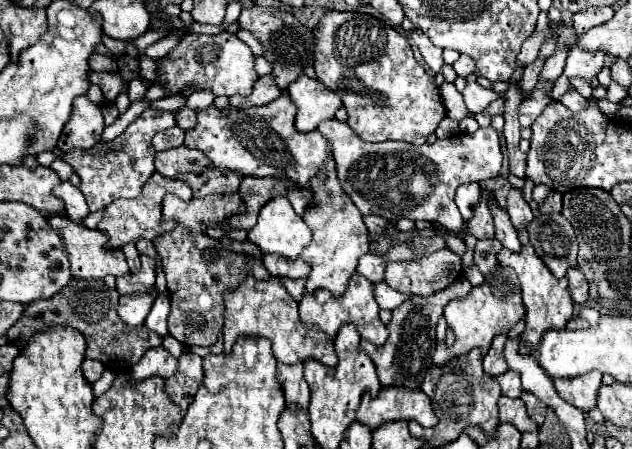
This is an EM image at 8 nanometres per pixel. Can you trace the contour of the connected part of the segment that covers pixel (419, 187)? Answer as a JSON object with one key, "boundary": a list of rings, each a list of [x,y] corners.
{"boundary":[[[336,118],[324,120],[318,130],[322,132],[324,138],[328,138],[334,146],[334,158],[338,166],[338,178],[344,188],[344,192],[352,198],[352,202],[358,206],[358,210],[366,214],[378,214],[380,206],[380,216],[386,218],[388,222],[398,222],[402,218],[408,220],[428,220],[436,222],[438,226],[446,230],[462,230],[464,220],[454,204],[454,194],[460,184],[466,182],[482,182],[498,176],[500,166],[502,166],[502,152],[500,152],[500,140],[498,134],[492,126],[488,128],[478,128],[474,134],[462,134],[462,136],[452,136],[444,140],[436,140],[434,144],[422,144],[414,146],[408,142],[376,142],[374,152],[372,144],[364,142],[360,136],[354,134],[354,130],[346,122],[338,122]]]}

